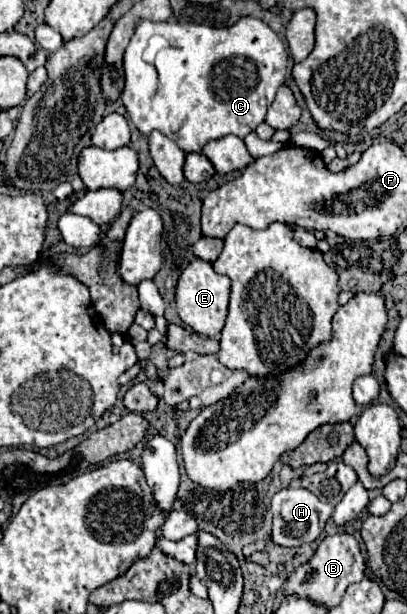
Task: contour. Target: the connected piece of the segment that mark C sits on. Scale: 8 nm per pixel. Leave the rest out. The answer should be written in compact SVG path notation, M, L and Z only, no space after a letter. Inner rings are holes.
M240 17L240 21L236 21L234 25L221 29L196 23L142 21L124 55L126 85L120 99L140 133L150 135L152 131L160 131L162 135L170 137L182 151L200 151L208 141L220 139L224 135L232 133L244 139L248 133L252 133L264 121L268 105L274 101L278 87L284 83L286 65L288 53L284 43L264 21L256 17ZM154 35L164 37L168 45L180 49L180 97L158 97L158 85L154 91L146 91L146 67L156 65L144 59L144 49L148 47L150 37Z

